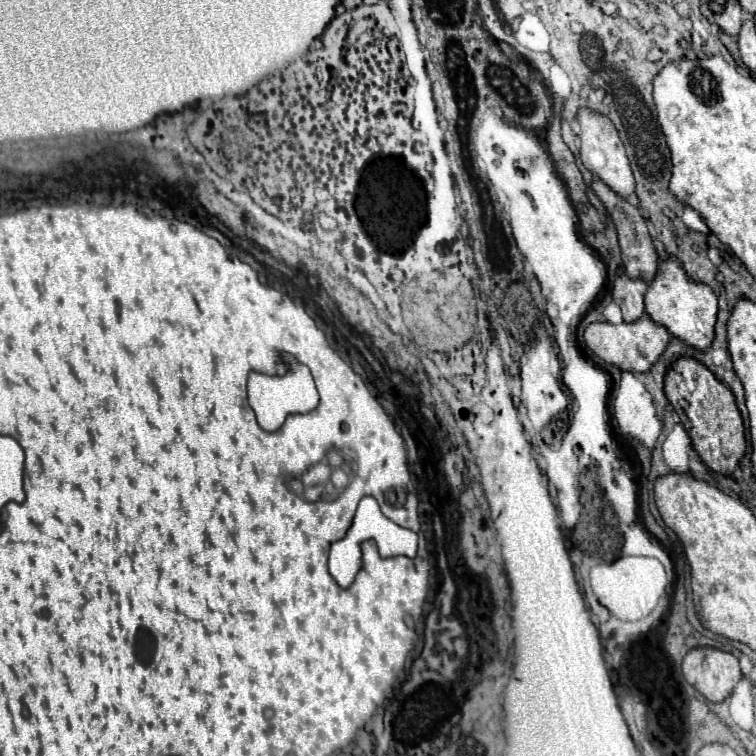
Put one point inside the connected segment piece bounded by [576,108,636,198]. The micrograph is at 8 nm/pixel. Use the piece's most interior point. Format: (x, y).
(601, 150)

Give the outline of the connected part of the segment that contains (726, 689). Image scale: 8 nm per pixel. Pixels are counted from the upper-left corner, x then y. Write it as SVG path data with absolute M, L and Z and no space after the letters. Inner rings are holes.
M708 646L688 650L682 660L682 674L710 702L722 702L742 680L738 658Z

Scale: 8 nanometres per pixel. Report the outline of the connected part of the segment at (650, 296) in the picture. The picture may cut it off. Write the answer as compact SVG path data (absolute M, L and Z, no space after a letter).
M668 254L664 260L660 260L658 274L650 282L648 292L644 294L644 306L654 322L660 322L672 336L678 336L686 344L698 350L706 350L712 344L718 312L716 294L708 284L690 280L678 258Z

